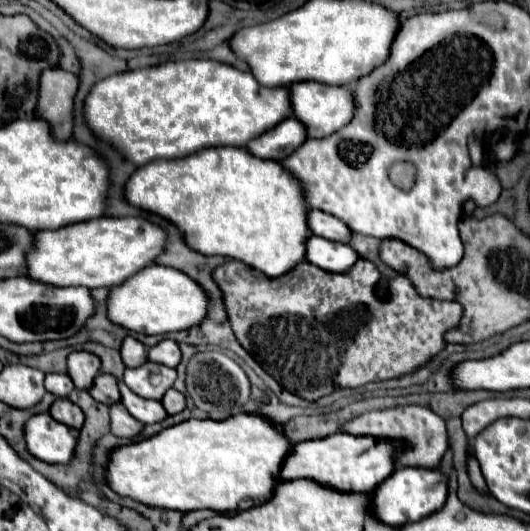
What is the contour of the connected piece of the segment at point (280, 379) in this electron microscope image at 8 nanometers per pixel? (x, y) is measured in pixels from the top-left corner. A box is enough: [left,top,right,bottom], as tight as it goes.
[213,257,463,401]

